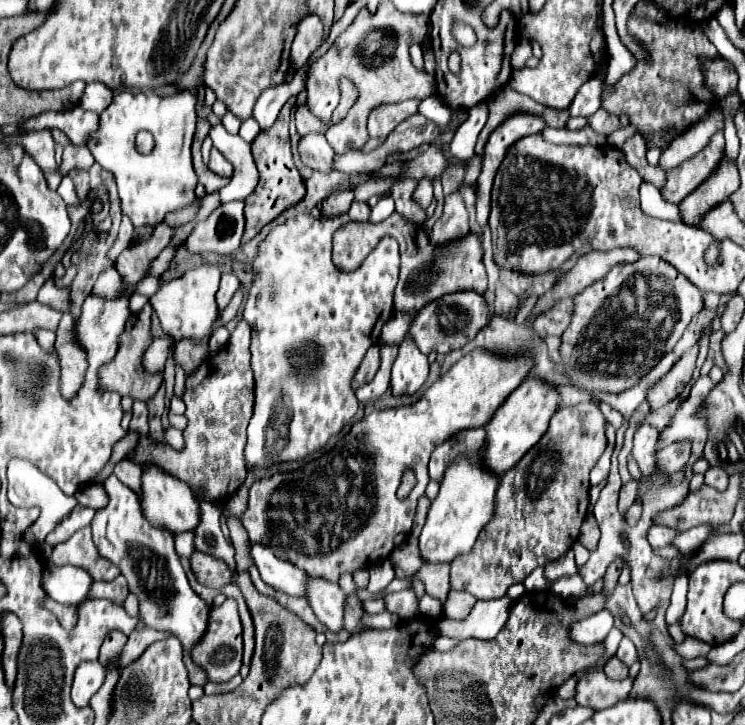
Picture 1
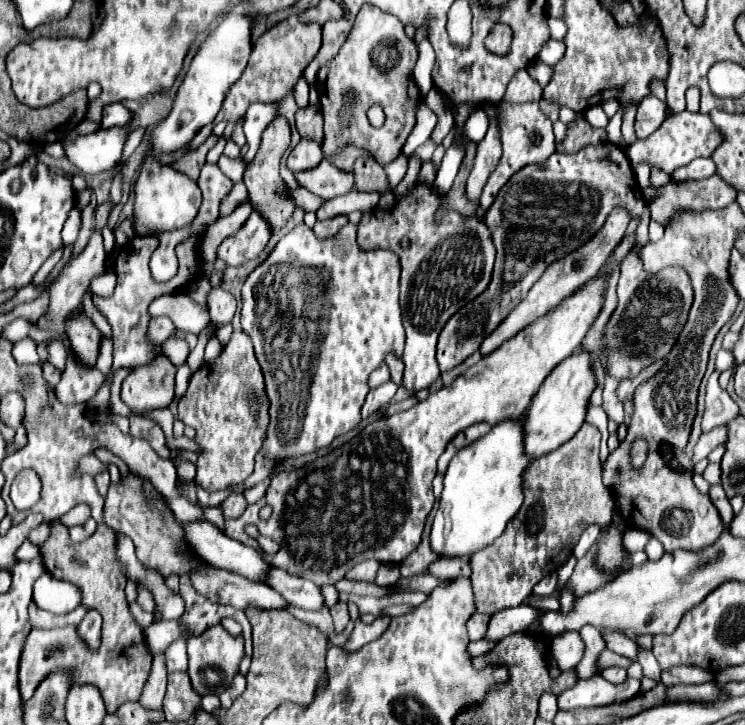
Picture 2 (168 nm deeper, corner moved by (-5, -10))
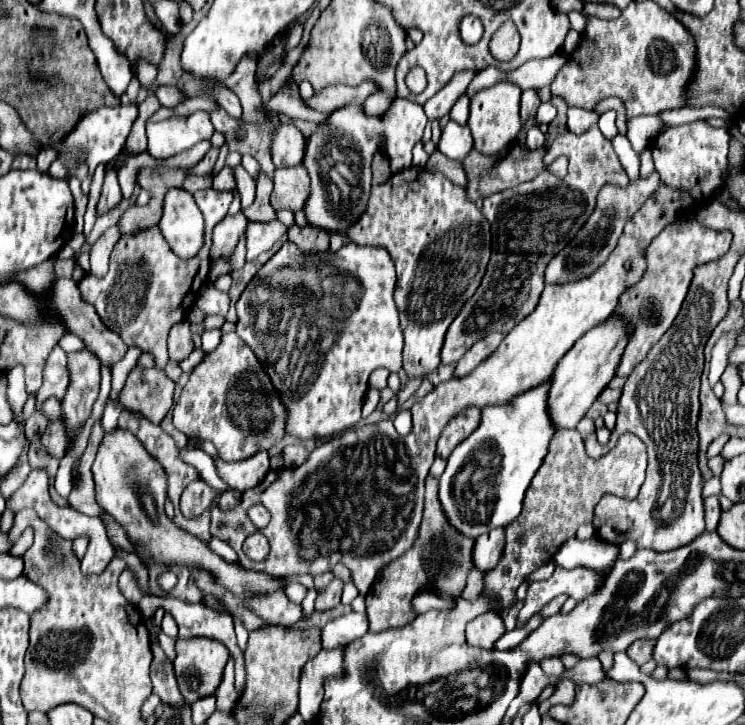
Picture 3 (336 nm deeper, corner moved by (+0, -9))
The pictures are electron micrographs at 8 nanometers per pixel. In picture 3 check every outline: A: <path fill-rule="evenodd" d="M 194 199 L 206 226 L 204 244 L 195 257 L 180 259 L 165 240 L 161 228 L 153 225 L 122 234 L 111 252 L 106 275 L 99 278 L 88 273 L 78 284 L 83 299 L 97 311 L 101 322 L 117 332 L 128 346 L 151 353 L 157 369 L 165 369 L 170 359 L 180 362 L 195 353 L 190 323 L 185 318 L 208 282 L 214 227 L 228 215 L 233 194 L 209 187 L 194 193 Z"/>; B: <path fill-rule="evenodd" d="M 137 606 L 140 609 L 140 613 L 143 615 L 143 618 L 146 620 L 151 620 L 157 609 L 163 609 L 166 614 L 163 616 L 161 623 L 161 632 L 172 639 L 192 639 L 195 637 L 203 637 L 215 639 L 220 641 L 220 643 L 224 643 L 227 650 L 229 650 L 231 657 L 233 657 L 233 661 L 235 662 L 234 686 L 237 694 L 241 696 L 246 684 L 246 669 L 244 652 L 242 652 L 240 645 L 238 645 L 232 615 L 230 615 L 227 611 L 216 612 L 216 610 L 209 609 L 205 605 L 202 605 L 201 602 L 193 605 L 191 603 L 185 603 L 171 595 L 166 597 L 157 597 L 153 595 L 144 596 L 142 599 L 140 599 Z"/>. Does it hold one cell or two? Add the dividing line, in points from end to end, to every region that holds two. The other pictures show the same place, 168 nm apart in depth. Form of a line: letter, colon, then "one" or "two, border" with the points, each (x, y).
A: two, border (184, 319), (177, 322), (167, 333), (167, 356), (169, 359)
B: two, border (166, 614), (168, 613), (175, 622), (178, 637)

